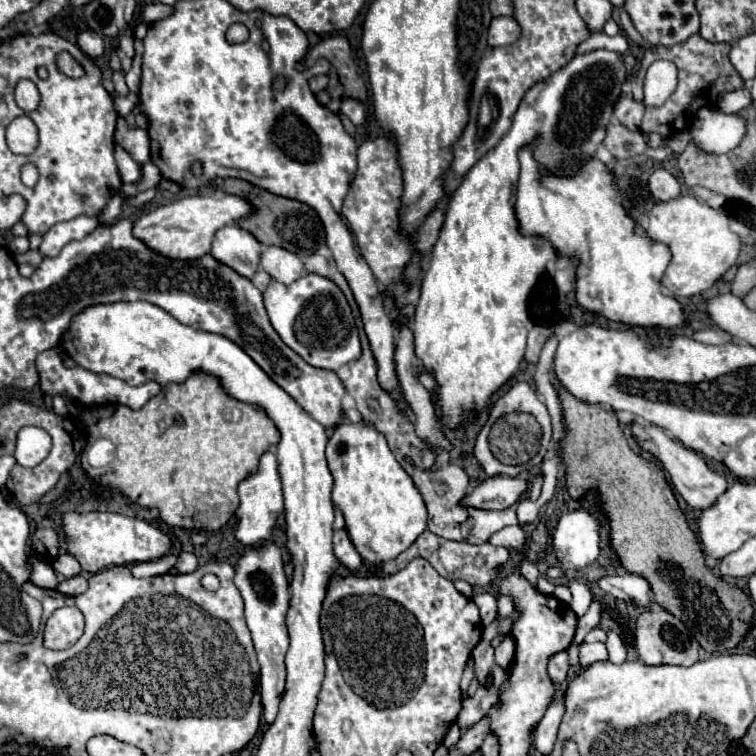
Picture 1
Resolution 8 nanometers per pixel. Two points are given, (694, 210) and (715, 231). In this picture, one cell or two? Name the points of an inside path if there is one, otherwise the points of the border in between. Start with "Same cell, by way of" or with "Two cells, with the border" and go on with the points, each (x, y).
Same cell, by way of (709, 220)

